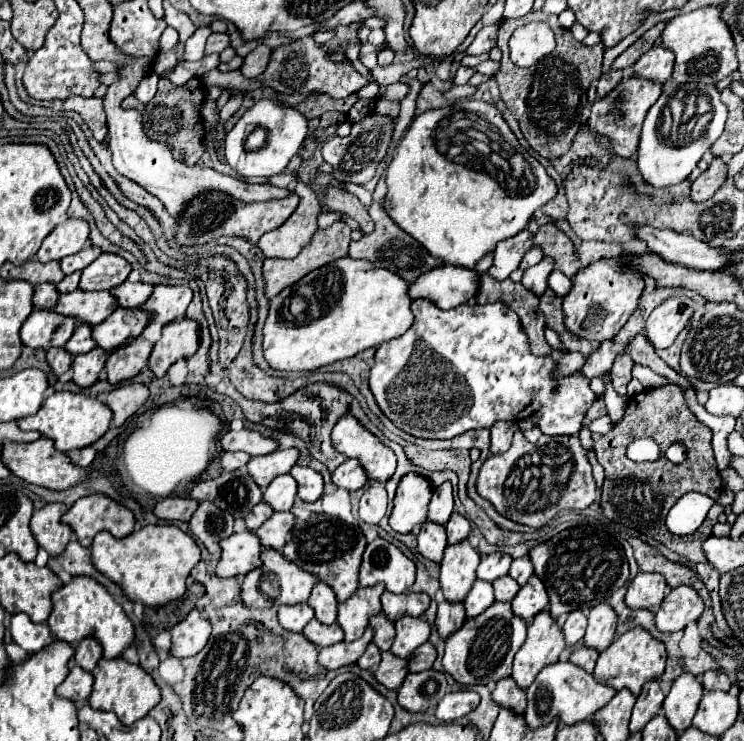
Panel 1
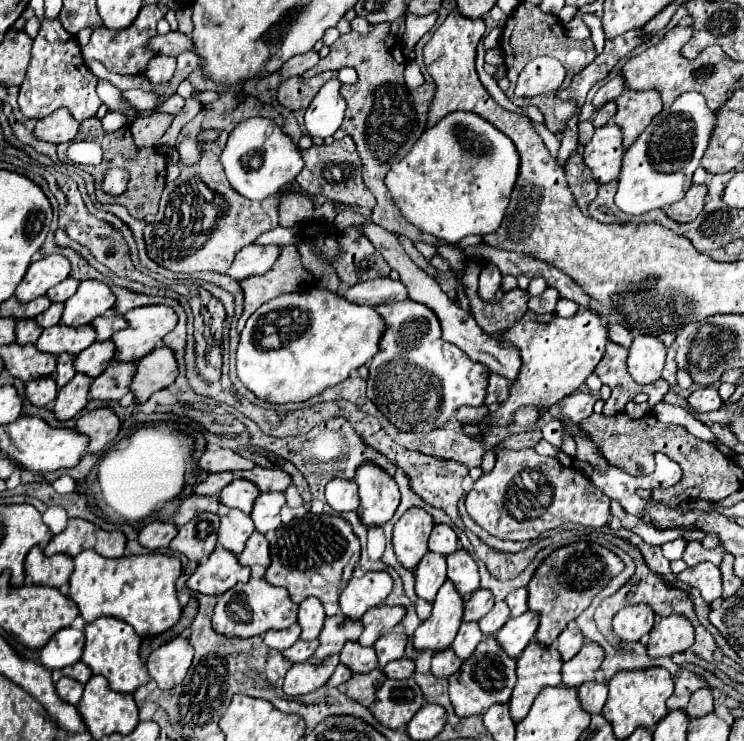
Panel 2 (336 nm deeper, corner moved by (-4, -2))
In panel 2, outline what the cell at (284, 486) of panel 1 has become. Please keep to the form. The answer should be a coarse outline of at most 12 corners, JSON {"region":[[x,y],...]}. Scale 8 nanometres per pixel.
{"region":[[284,492],[256,498],[252,520],[266,534],[282,524]]}

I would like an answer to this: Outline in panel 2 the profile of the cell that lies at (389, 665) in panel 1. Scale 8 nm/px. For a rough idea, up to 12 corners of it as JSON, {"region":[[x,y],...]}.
{"region":[[380,668],[354,674],[346,694],[370,708],[386,676]]}

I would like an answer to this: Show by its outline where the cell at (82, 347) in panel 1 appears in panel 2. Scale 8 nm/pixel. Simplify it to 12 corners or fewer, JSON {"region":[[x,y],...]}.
{"region":[[58,354],[56,370],[58,388],[74,374],[74,356]]}

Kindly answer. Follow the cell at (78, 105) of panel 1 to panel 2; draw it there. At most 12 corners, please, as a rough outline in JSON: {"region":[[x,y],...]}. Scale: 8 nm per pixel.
{"region":[[66,108],[38,120],[38,138],[72,142],[80,122]]}

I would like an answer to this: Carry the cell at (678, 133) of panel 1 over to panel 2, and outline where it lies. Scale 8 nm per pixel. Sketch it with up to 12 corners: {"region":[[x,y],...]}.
{"region":[[680,94],[626,150],[616,206],[678,202],[716,110]]}

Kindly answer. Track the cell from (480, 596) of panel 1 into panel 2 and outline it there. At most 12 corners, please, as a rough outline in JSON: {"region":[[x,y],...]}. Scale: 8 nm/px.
{"region":[[462,622],[452,650],[466,660],[484,638],[478,622]]}

